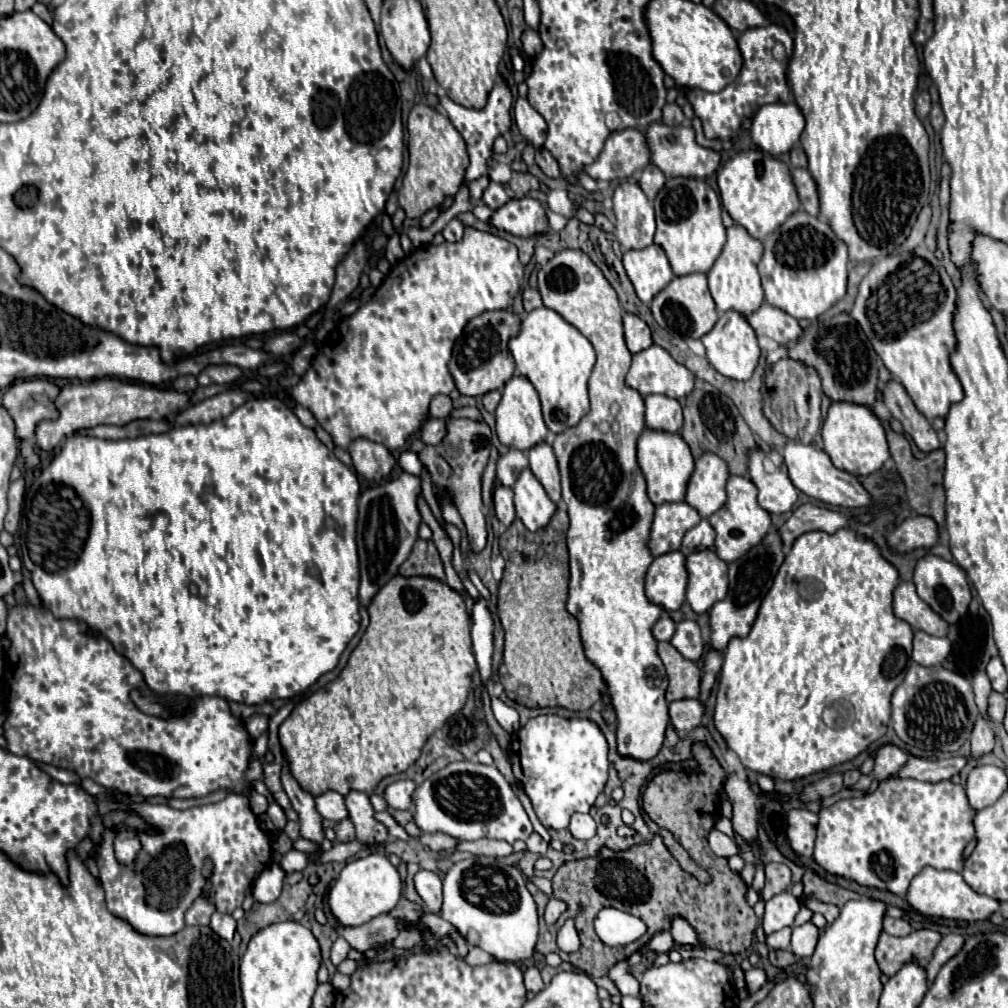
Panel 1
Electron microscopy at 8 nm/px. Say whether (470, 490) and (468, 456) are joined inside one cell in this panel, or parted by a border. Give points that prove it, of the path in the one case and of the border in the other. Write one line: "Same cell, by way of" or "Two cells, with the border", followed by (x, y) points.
Same cell, by way of (468, 473)

